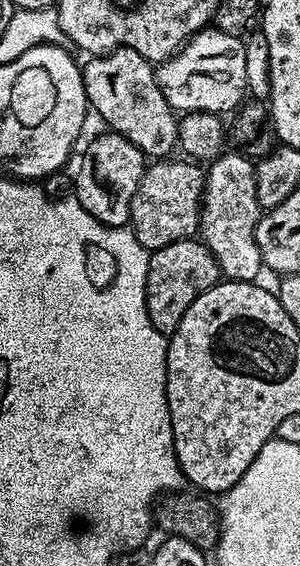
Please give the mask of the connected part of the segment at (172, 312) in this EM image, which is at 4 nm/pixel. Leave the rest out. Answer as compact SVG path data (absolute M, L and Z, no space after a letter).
M195 237L182 238L151 251L146 276L146 306L150 324L159 334L171 336L176 331L186 308L210 286L221 281L220 265L211 248Z

